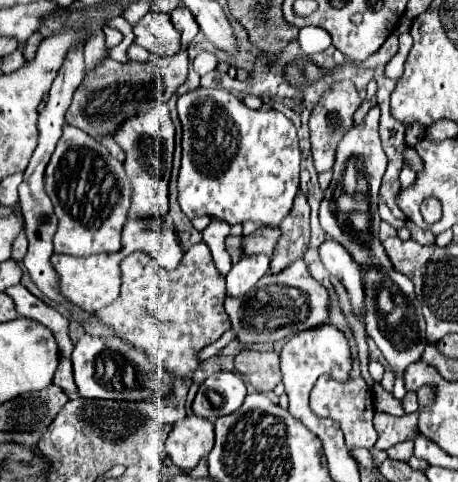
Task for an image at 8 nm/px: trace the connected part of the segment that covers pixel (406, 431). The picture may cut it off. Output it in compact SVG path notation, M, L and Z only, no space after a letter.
M376 412L374 414L374 428L378 432L378 440L374 444L374 448L378 450L388 450L390 446L404 442L404 440L414 440L418 436L418 420L416 414L408 414L408 416L390 416L390 414L382 414Z

